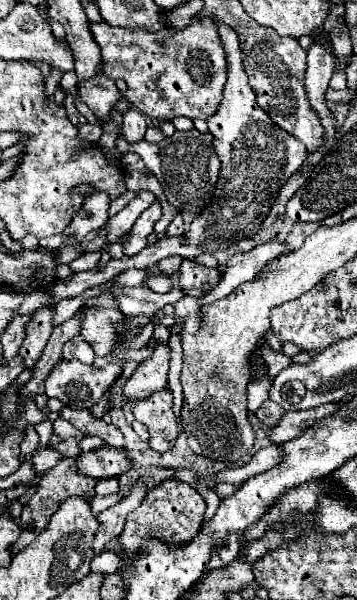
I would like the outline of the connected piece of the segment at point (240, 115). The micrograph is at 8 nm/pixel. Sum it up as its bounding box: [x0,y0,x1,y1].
[50,24,308,302]

